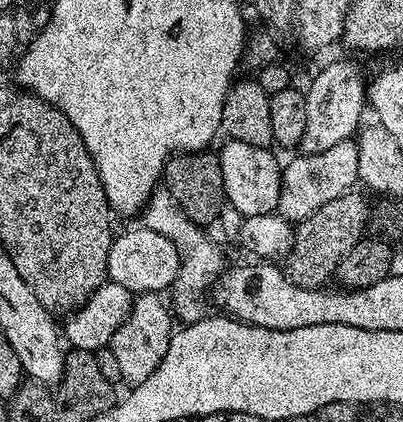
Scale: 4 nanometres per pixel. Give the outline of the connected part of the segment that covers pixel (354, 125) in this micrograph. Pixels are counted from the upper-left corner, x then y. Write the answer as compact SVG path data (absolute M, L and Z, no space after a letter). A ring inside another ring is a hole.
M345 59L329 63L313 80L305 91L307 125L301 138L300 150L307 155L323 153L339 141L356 136L362 126L361 114L367 111L367 79L357 75L357 67Z

